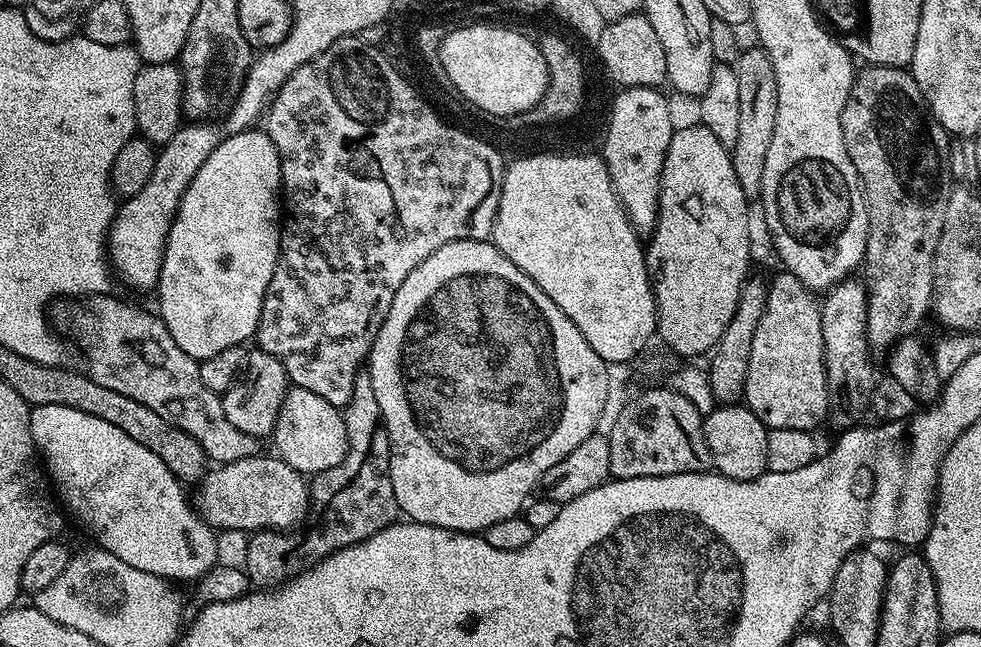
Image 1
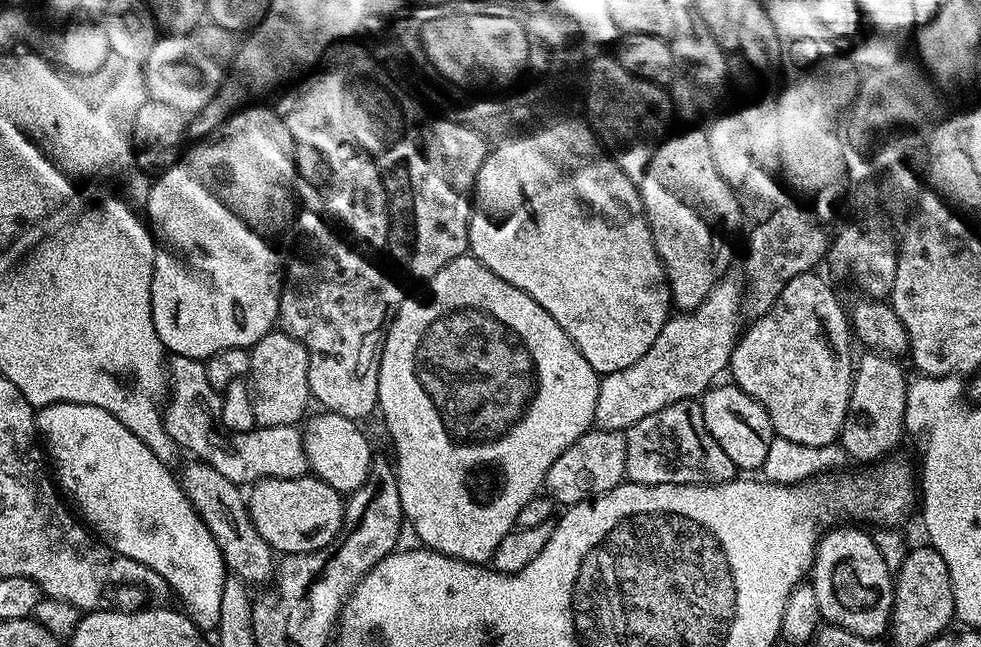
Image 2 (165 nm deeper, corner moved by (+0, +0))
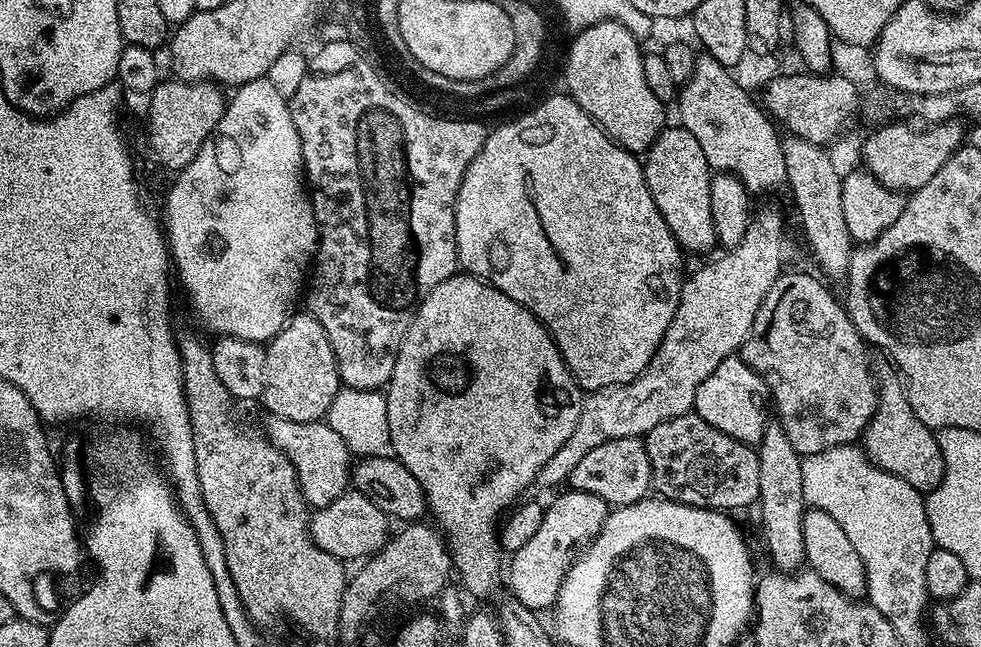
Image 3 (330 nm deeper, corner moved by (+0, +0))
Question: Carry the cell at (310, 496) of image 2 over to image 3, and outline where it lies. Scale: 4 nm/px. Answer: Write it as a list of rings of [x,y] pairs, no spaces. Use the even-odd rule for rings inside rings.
[[[349,490],[334,498],[330,506],[315,509],[311,513],[308,529],[313,542],[322,546],[326,554],[342,562],[349,562],[348,560],[364,562],[376,552],[383,550],[389,541],[388,524],[390,525],[389,517],[385,516],[382,510],[378,510],[378,506],[370,502],[370,498],[366,498],[361,492]]]

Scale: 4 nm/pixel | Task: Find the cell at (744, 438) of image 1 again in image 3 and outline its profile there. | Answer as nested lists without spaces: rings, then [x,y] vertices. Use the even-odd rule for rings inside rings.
[[[739,355],[726,358],[718,370],[698,386],[694,405],[696,415],[701,416],[714,430],[722,430],[730,438],[743,444],[759,445],[762,434],[770,427],[770,397],[766,382]]]

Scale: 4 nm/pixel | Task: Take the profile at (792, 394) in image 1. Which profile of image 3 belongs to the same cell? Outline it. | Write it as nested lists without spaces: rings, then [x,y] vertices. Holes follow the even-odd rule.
[[[788,271],[780,275],[774,286],[770,286],[754,318],[754,326],[738,353],[746,366],[753,368],[766,382],[775,415],[776,412],[780,415],[778,426],[786,430],[790,446],[798,450],[801,458],[839,444],[856,444],[876,412],[878,399],[874,368],[868,365],[869,349],[865,340],[848,317],[848,309],[837,297],[836,300],[832,297],[831,290],[827,288],[829,285],[819,275],[816,276],[808,272]]]

